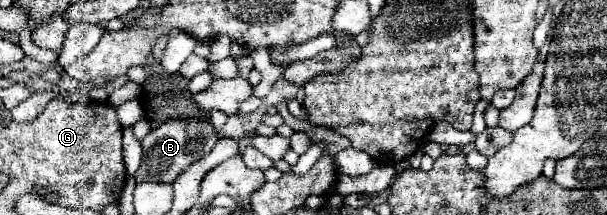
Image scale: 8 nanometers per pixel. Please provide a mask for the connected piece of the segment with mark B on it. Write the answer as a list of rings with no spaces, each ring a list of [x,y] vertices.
[[[168,120],[142,140],[142,164],[136,170],[136,182],[174,182],[186,166],[208,154],[218,142],[216,128],[210,120]]]

